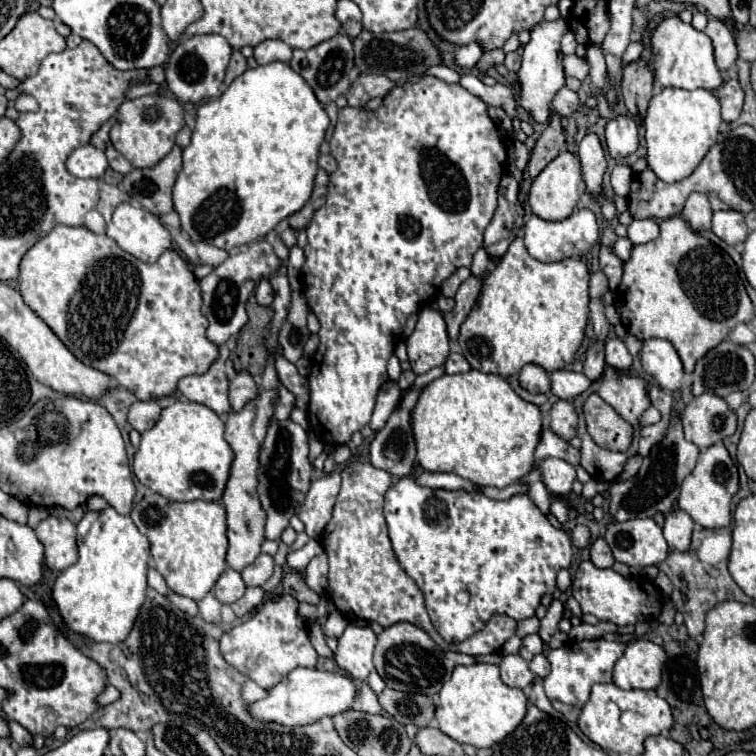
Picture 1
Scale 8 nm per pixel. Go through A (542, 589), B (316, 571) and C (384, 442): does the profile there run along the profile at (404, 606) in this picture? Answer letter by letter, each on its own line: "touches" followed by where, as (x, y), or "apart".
A: touches (422, 590)
B: touches (327, 571)
C: touches (382, 468)

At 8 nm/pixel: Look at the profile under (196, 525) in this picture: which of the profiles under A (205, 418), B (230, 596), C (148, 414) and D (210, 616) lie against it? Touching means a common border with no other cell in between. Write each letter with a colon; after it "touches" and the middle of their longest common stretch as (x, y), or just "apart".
A: touches (179, 500)
B: touches (217, 578)
C: apart
D: touches (203, 596)

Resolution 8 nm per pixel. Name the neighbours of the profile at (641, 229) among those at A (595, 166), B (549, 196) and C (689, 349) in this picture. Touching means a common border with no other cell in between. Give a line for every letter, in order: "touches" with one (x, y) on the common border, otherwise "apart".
A: apart
B: apart
C: touches (651, 240)

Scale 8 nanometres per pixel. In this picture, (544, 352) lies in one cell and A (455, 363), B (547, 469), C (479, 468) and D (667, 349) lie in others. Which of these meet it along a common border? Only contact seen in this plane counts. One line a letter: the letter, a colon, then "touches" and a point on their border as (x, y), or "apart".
A: touches (465, 358)
B: apart
C: touches (489, 373)
D: apart

